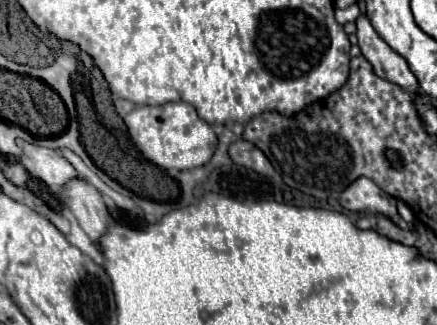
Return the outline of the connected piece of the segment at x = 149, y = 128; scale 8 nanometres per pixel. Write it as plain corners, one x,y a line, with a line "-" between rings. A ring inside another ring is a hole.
183,101
157,107
137,107
125,117
125,125
141,153
173,178
183,170
205,165
217,149
217,135
211,125
201,121
193,105

